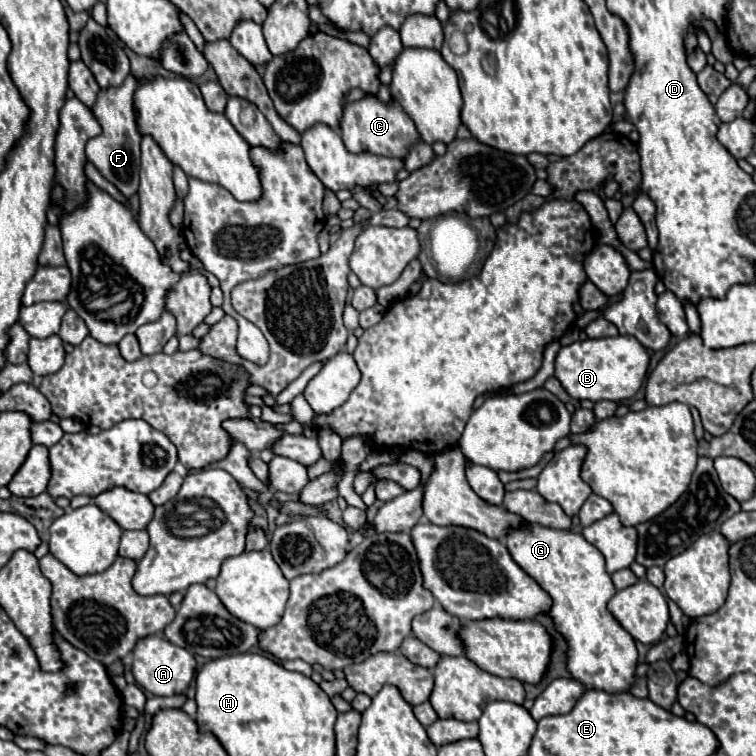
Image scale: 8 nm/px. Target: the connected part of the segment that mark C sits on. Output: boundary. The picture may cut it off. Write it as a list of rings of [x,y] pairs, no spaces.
[[[366,95],[360,101],[346,103],[344,107],[344,117],[340,123],[340,137],[346,145],[348,151],[352,153],[374,153],[374,155],[384,155],[384,157],[406,157],[408,151],[420,141],[418,131],[414,129],[414,121],[406,117],[406,111],[398,101],[390,99],[390,103],[380,101],[376,95]]]

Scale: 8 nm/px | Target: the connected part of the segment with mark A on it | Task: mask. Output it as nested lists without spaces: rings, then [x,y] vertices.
[[[152,635],[152,637],[140,639],[136,643],[132,673],[134,673],[136,683],[140,687],[144,687],[146,691],[150,691],[152,695],[170,697],[170,695],[184,693],[188,689],[188,685],[192,683],[194,673],[196,673],[196,659],[186,649],[166,641],[166,637]]]

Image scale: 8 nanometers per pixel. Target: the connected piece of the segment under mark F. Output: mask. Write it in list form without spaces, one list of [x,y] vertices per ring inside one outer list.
[[[130,73],[120,87],[100,89],[96,105],[92,107],[94,117],[102,127],[102,135],[94,137],[86,143],[88,161],[110,181],[114,183],[124,197],[130,197],[138,191],[138,175],[140,175],[140,131],[136,125],[136,117],[132,111],[134,89],[138,89],[138,79]]]

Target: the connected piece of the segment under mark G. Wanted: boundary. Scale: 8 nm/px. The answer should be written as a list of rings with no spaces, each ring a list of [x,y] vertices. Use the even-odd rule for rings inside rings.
[[[524,521],[520,527],[510,529],[506,533],[506,547],[512,555],[512,559],[552,597],[552,609],[550,617],[556,623],[556,629],[566,637],[568,641],[568,671],[576,681],[586,685],[588,689],[602,689],[608,693],[620,693],[628,691],[628,687],[634,683],[634,669],[638,661],[638,651],[634,645],[632,635],[618,623],[618,619],[608,611],[608,601],[614,597],[616,587],[610,579],[610,575],[604,569],[604,557],[594,549],[592,543],[588,543],[580,531],[560,531],[560,529],[548,529],[544,525],[534,525]]]

